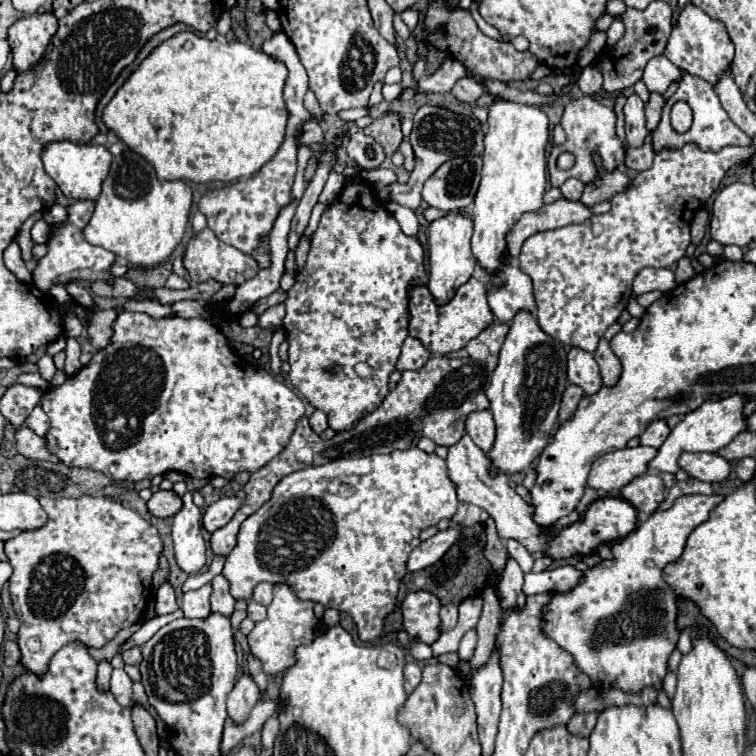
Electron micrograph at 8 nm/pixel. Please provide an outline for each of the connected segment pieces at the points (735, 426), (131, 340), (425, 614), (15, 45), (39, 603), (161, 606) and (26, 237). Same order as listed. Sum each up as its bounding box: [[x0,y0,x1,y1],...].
[[648,394,746,474],[42,312,304,482],[402,590,440,644],[8,14,58,72],[4,498,162,676],[156,582,178,616],[16,214,42,262]]

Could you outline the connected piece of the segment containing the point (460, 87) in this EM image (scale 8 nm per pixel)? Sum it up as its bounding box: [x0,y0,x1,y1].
[452,78,484,104]

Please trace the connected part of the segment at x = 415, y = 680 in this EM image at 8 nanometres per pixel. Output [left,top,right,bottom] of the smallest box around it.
[404,662,422,694]

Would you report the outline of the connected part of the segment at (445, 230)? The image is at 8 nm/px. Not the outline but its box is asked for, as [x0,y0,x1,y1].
[428,212,476,304]

